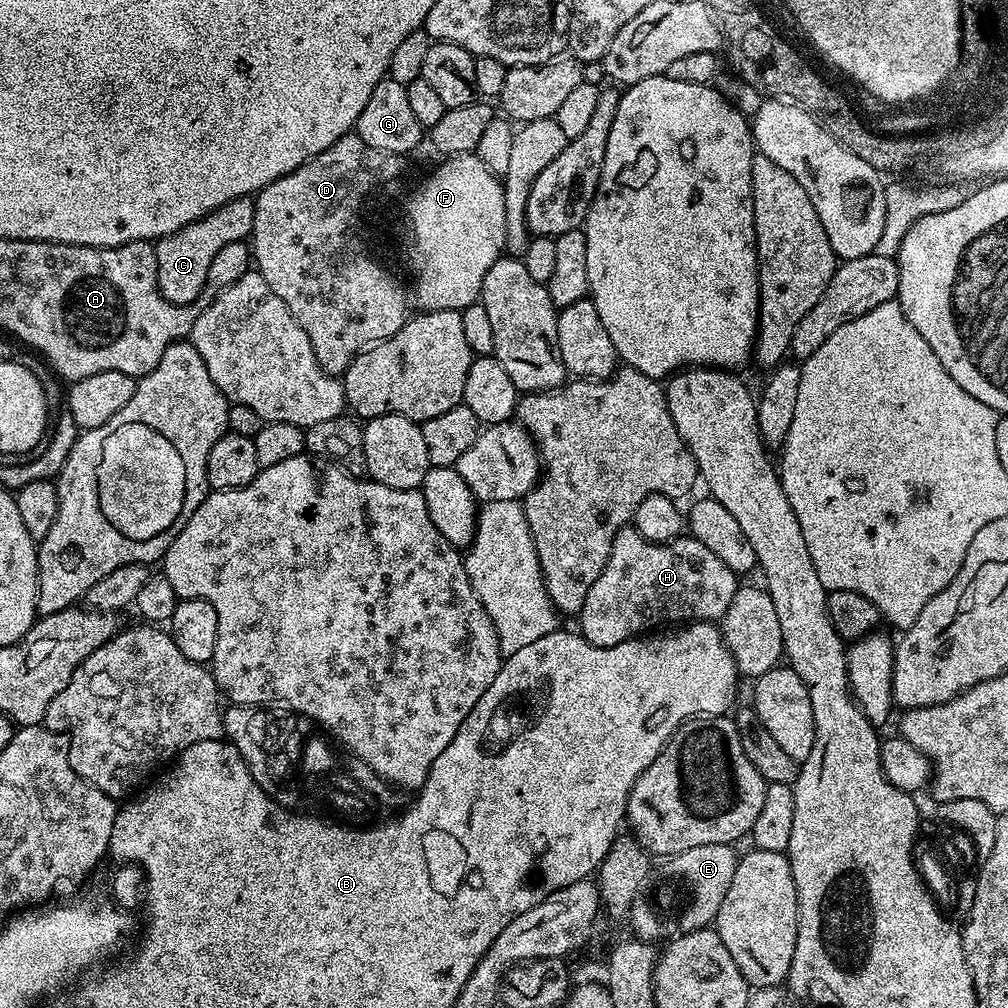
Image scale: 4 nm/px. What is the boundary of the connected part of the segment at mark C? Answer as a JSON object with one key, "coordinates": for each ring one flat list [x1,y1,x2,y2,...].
{"coordinates":[[243,196,226,202,221,208,214,210,211,216,198,220,194,224,187,224,173,236,164,236,155,241,156,281,162,296,174,305,186,305,196,300,209,274,214,254,232,240,251,237,253,218,254,203,249,197]]}

